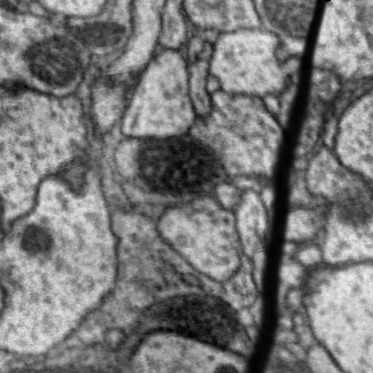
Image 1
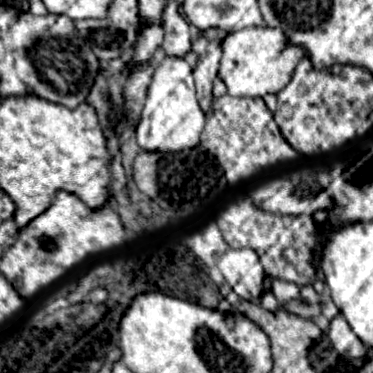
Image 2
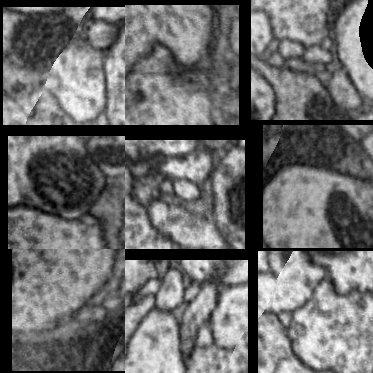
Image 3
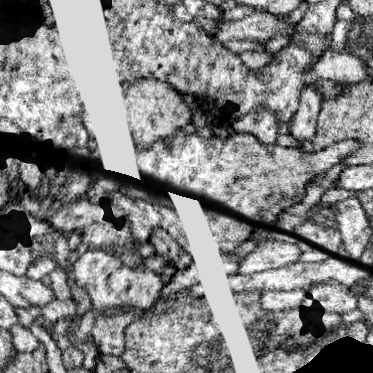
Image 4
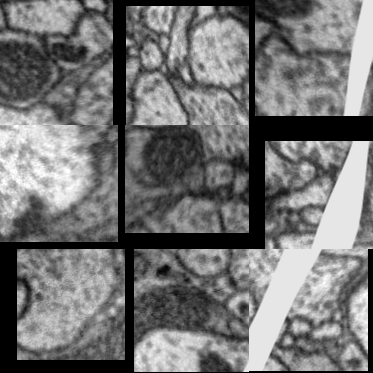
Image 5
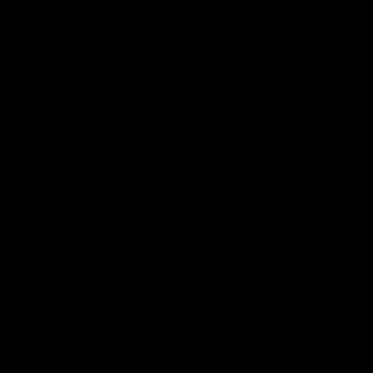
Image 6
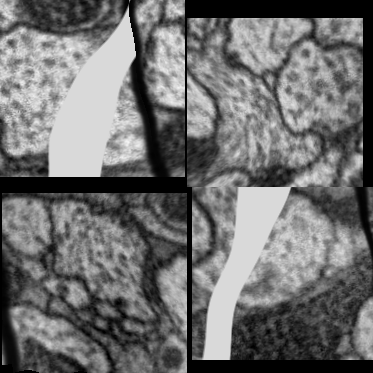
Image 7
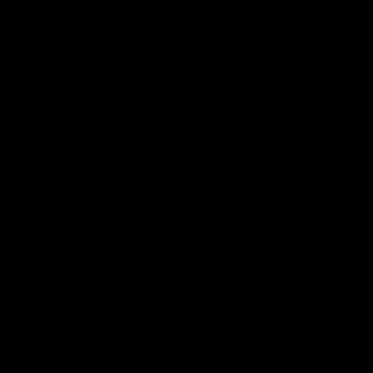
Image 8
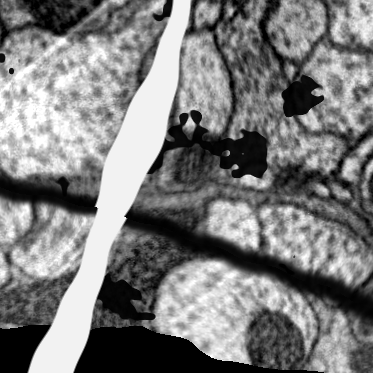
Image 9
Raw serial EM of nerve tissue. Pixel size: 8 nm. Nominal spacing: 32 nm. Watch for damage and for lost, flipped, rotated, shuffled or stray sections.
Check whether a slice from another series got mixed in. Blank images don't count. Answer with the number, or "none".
4

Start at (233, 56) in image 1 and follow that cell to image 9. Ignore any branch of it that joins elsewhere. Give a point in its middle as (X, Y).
(289, 28)

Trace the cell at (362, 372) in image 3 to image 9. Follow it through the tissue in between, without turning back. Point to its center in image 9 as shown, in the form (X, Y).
(347, 94)

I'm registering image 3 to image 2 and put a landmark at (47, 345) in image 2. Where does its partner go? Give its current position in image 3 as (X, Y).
(46, 361)

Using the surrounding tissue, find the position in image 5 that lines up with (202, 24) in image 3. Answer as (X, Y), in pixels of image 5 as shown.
(69, 157)

